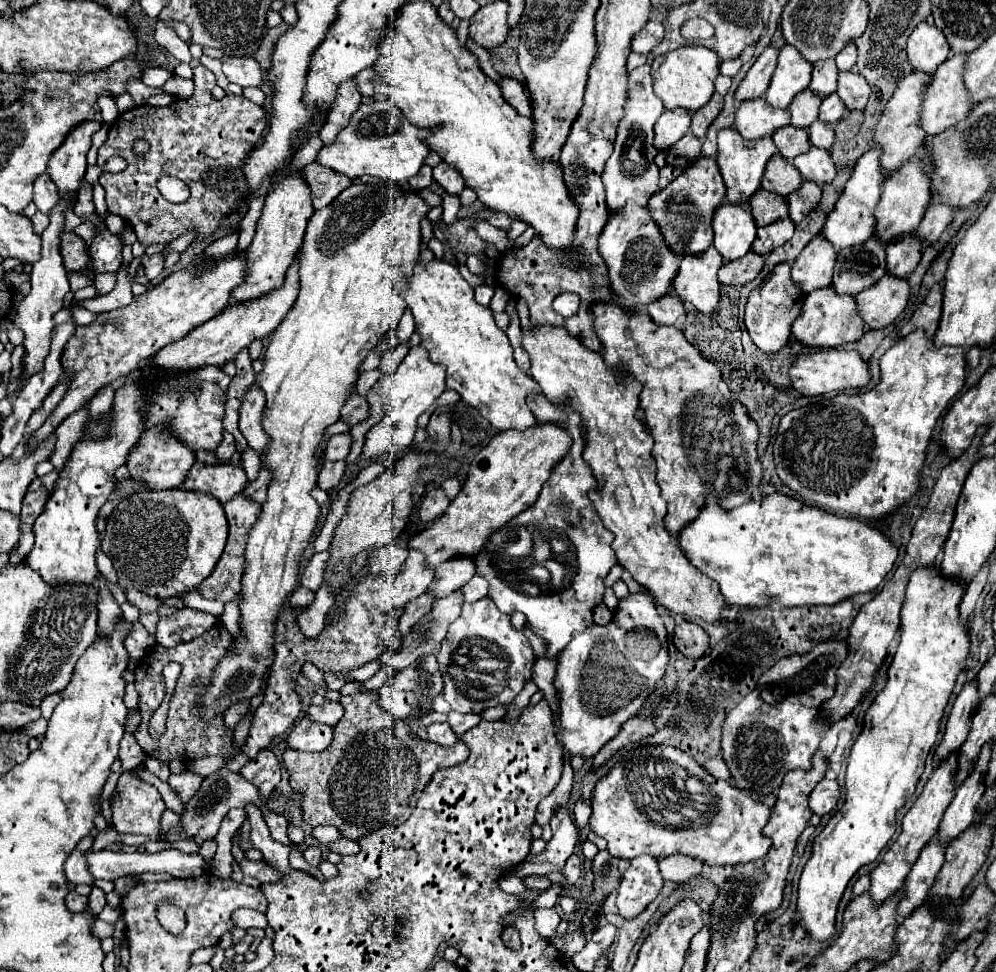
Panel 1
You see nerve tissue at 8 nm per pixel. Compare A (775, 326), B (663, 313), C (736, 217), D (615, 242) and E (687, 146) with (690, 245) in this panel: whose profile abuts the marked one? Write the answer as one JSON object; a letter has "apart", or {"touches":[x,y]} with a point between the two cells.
{"A":"apart","B":"apart","C":{"touches":[711,221]},"D":{"touches":[661,233]},"E":{"touches":[690,164]}}

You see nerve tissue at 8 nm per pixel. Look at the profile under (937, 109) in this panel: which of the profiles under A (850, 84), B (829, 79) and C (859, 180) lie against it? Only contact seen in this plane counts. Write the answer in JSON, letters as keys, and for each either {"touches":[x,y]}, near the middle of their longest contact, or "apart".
{"A":"apart","B":"apart","C":"apart"}

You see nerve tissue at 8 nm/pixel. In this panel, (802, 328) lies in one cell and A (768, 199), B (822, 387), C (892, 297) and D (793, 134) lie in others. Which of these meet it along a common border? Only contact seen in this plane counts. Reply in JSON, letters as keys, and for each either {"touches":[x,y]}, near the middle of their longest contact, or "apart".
{"A":"apart","B":{"touches":[829,347]},"C":{"touches":[859,313]},"D":"apart"}

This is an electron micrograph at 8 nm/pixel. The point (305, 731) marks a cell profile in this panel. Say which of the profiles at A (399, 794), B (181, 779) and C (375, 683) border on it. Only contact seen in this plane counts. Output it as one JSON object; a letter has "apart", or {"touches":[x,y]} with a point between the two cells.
{"A":{"touches":[315,751]},"B":"apart","C":"apart"}

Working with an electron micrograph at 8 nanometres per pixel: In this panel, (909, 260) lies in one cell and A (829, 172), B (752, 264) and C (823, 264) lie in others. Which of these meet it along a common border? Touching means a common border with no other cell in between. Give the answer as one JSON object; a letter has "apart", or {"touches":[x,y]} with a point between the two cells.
{"A":"apart","B":"apart","C":"apart"}

